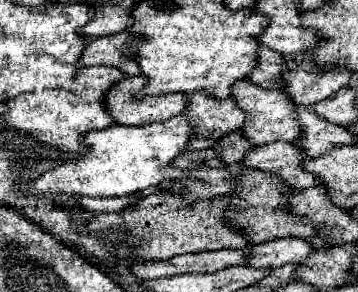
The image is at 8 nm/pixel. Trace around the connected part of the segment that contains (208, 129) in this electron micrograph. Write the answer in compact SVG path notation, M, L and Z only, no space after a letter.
M205 92L187 94L187 106L181 112L181 118L193 122L197 126L197 134L193 138L223 138L229 132L241 128L245 120L245 112L231 100L215 100Z

